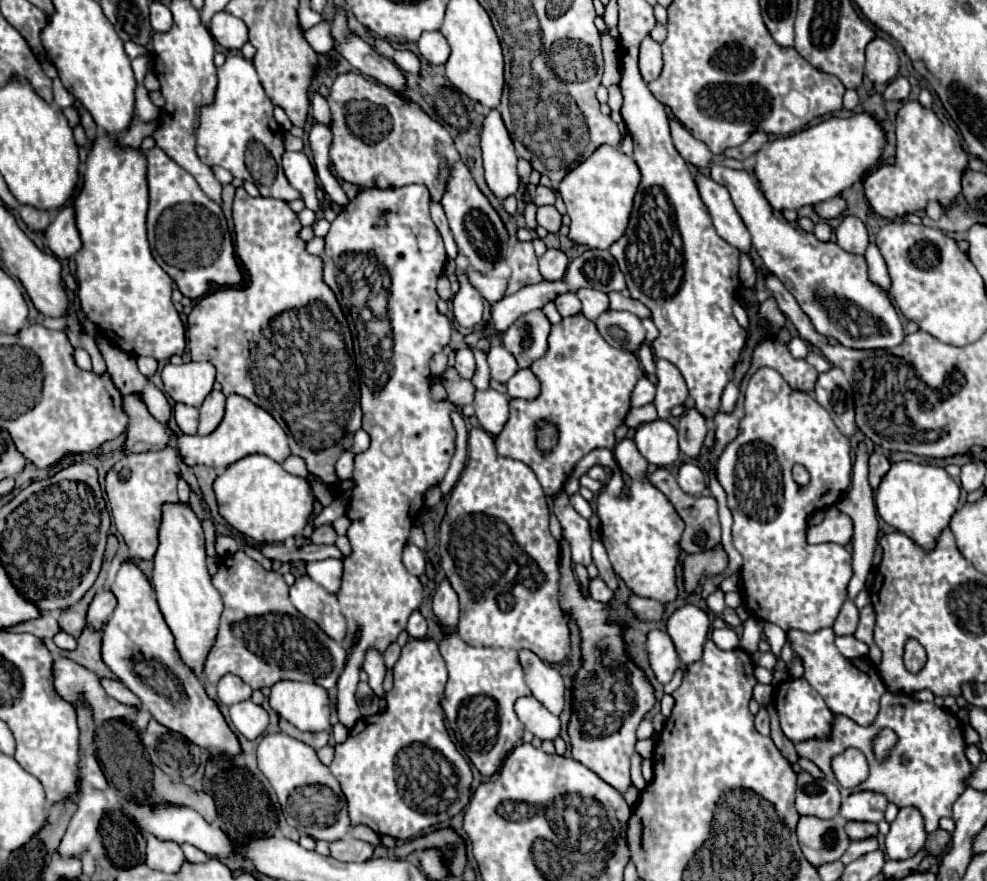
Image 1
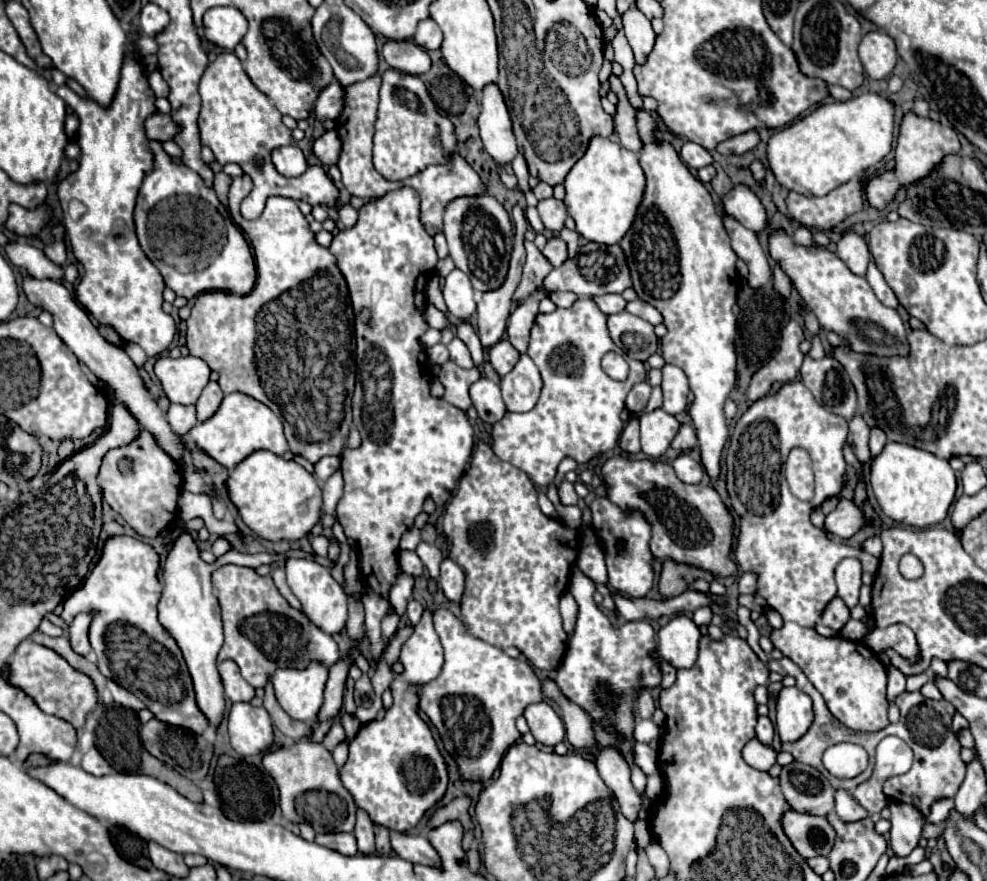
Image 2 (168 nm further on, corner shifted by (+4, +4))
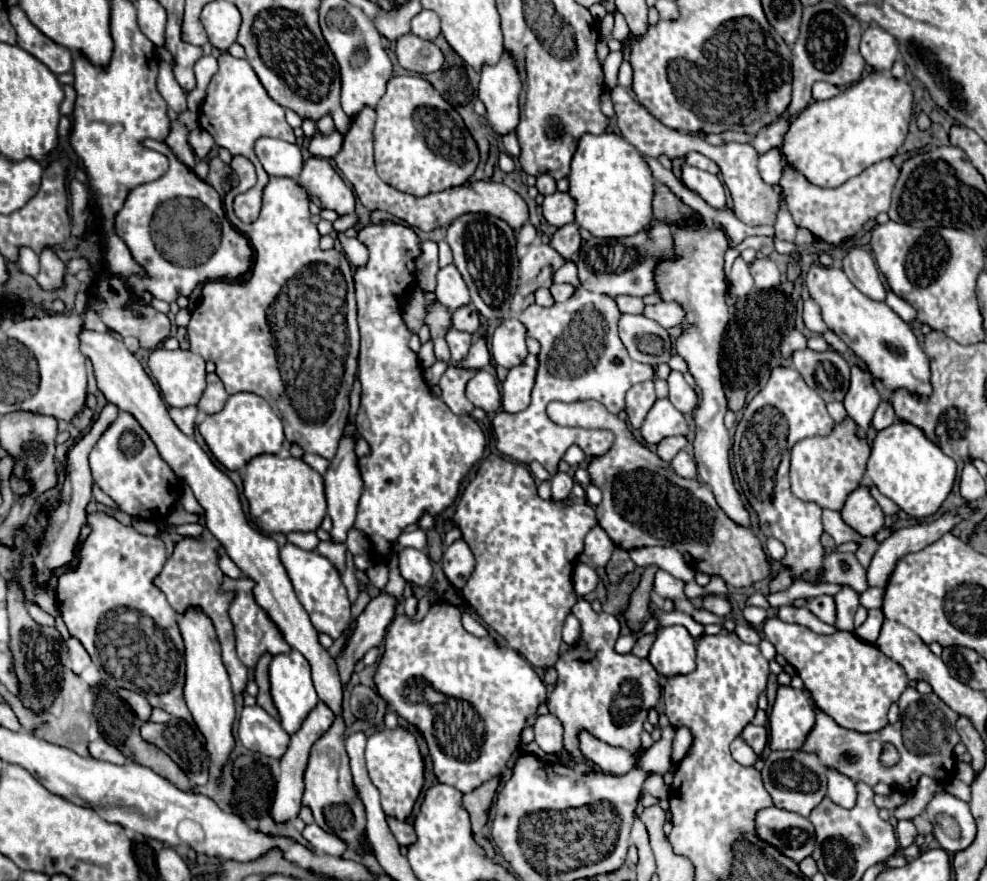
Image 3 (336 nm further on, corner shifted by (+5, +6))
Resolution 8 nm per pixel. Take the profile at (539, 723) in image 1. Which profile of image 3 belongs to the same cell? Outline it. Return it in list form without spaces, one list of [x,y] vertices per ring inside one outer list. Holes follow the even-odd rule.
[[[542,715],[534,723],[534,733],[536,733],[536,743],[544,753],[560,753],[562,751],[562,733],[564,727],[556,717]]]

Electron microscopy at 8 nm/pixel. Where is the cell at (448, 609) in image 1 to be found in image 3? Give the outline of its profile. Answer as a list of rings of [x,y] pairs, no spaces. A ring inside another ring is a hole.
[[[458,539],[454,541],[446,551],[444,551],[444,557],[442,557],[442,567],[444,567],[444,573],[446,577],[450,579],[450,583],[456,587],[456,589],[462,589],[472,573],[476,565],[476,559],[474,559],[474,553],[472,549],[468,547],[468,543],[464,539]]]

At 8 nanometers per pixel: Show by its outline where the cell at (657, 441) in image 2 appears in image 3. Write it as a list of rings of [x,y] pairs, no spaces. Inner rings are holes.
[[[658,399],[648,411],[640,431],[648,445],[656,445],[670,435],[688,435],[688,425],[684,415],[670,403],[670,399]]]

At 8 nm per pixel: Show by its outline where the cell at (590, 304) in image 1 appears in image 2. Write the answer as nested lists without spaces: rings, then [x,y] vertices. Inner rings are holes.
[[[609,293],[609,295],[599,295],[599,297],[593,297],[593,301],[597,303],[597,307],[605,313],[605,315],[611,315],[611,313],[619,313],[625,309],[625,299],[617,293]]]

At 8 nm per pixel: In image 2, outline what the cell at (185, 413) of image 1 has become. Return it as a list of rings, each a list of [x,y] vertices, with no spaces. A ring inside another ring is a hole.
[[[171,403],[169,411],[167,411],[167,423],[171,425],[171,429],[177,435],[185,435],[189,429],[193,429],[197,425],[195,405],[177,405],[177,403]]]

